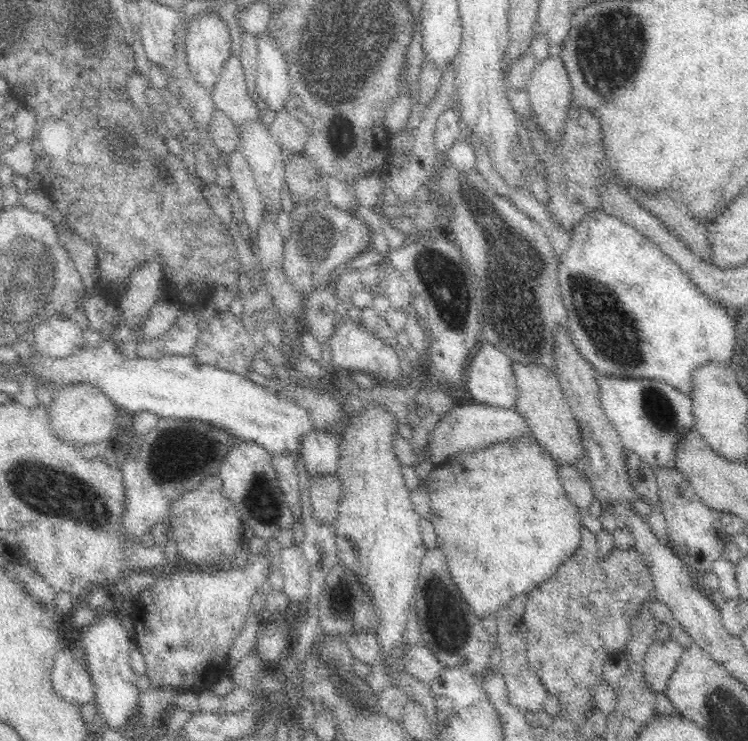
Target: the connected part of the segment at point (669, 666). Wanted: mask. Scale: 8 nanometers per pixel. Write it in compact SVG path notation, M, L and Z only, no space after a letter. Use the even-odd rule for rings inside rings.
M664 639L650 648L644 660L644 675L656 692L664 692L686 649L678 640Z

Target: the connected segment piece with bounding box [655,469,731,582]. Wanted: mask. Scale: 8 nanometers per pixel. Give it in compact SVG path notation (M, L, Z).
M676 469L656 471L658 481L657 504L667 522L667 543L674 554L698 579L713 572L714 564L723 558L726 544L731 540L721 523L721 514L710 510L695 493L693 486Z

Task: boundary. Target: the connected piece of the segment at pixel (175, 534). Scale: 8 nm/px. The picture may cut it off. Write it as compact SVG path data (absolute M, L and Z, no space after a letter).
M219 477L210 478L198 490L186 492L180 496L178 502L172 504L172 512L168 521L171 526L170 537L178 548L178 557L184 558L186 562L218 562L221 558L230 557L232 554L240 555L244 552L245 541L241 538L241 518L229 498L225 497L223 483Z

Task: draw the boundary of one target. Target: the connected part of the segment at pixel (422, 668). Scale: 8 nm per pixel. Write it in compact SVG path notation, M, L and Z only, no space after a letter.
M422 643L412 644L406 656L406 672L420 682L432 684L442 676L445 666L434 656L434 653Z

